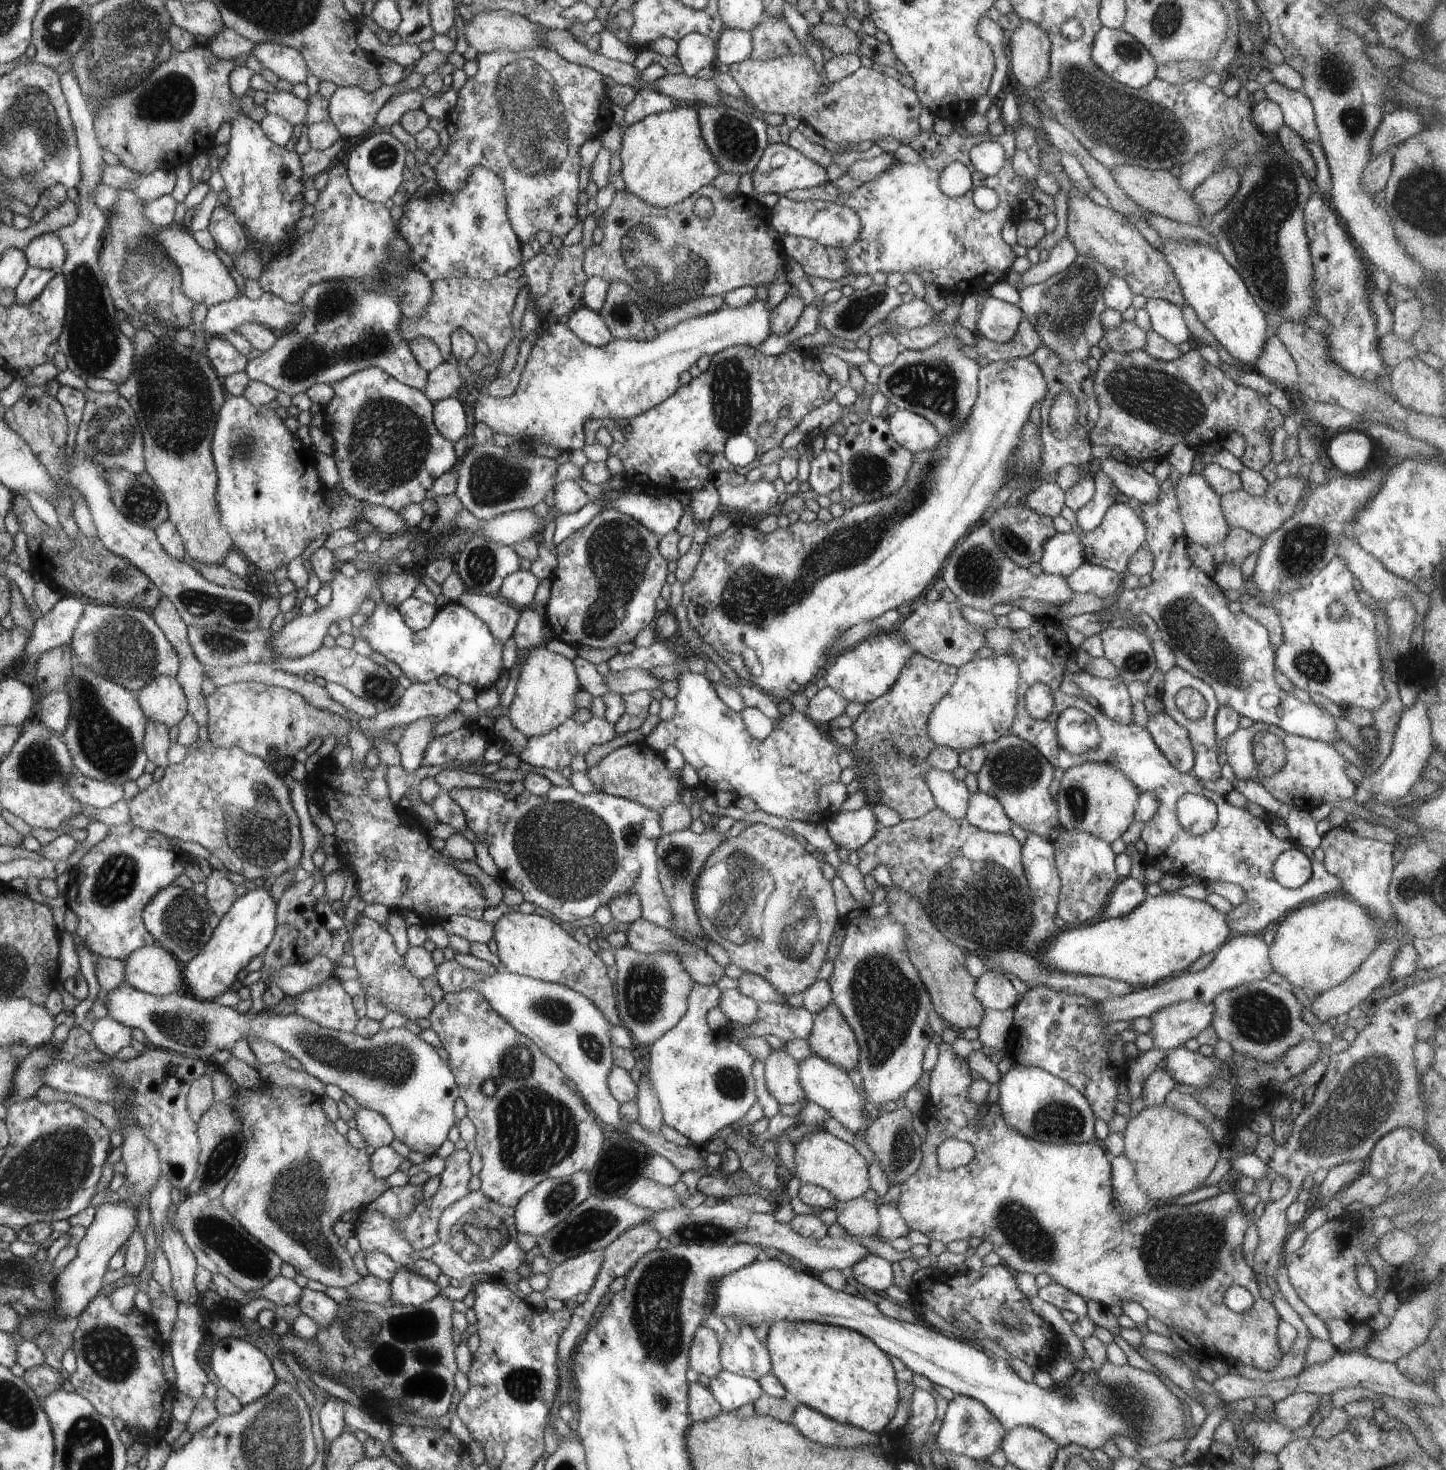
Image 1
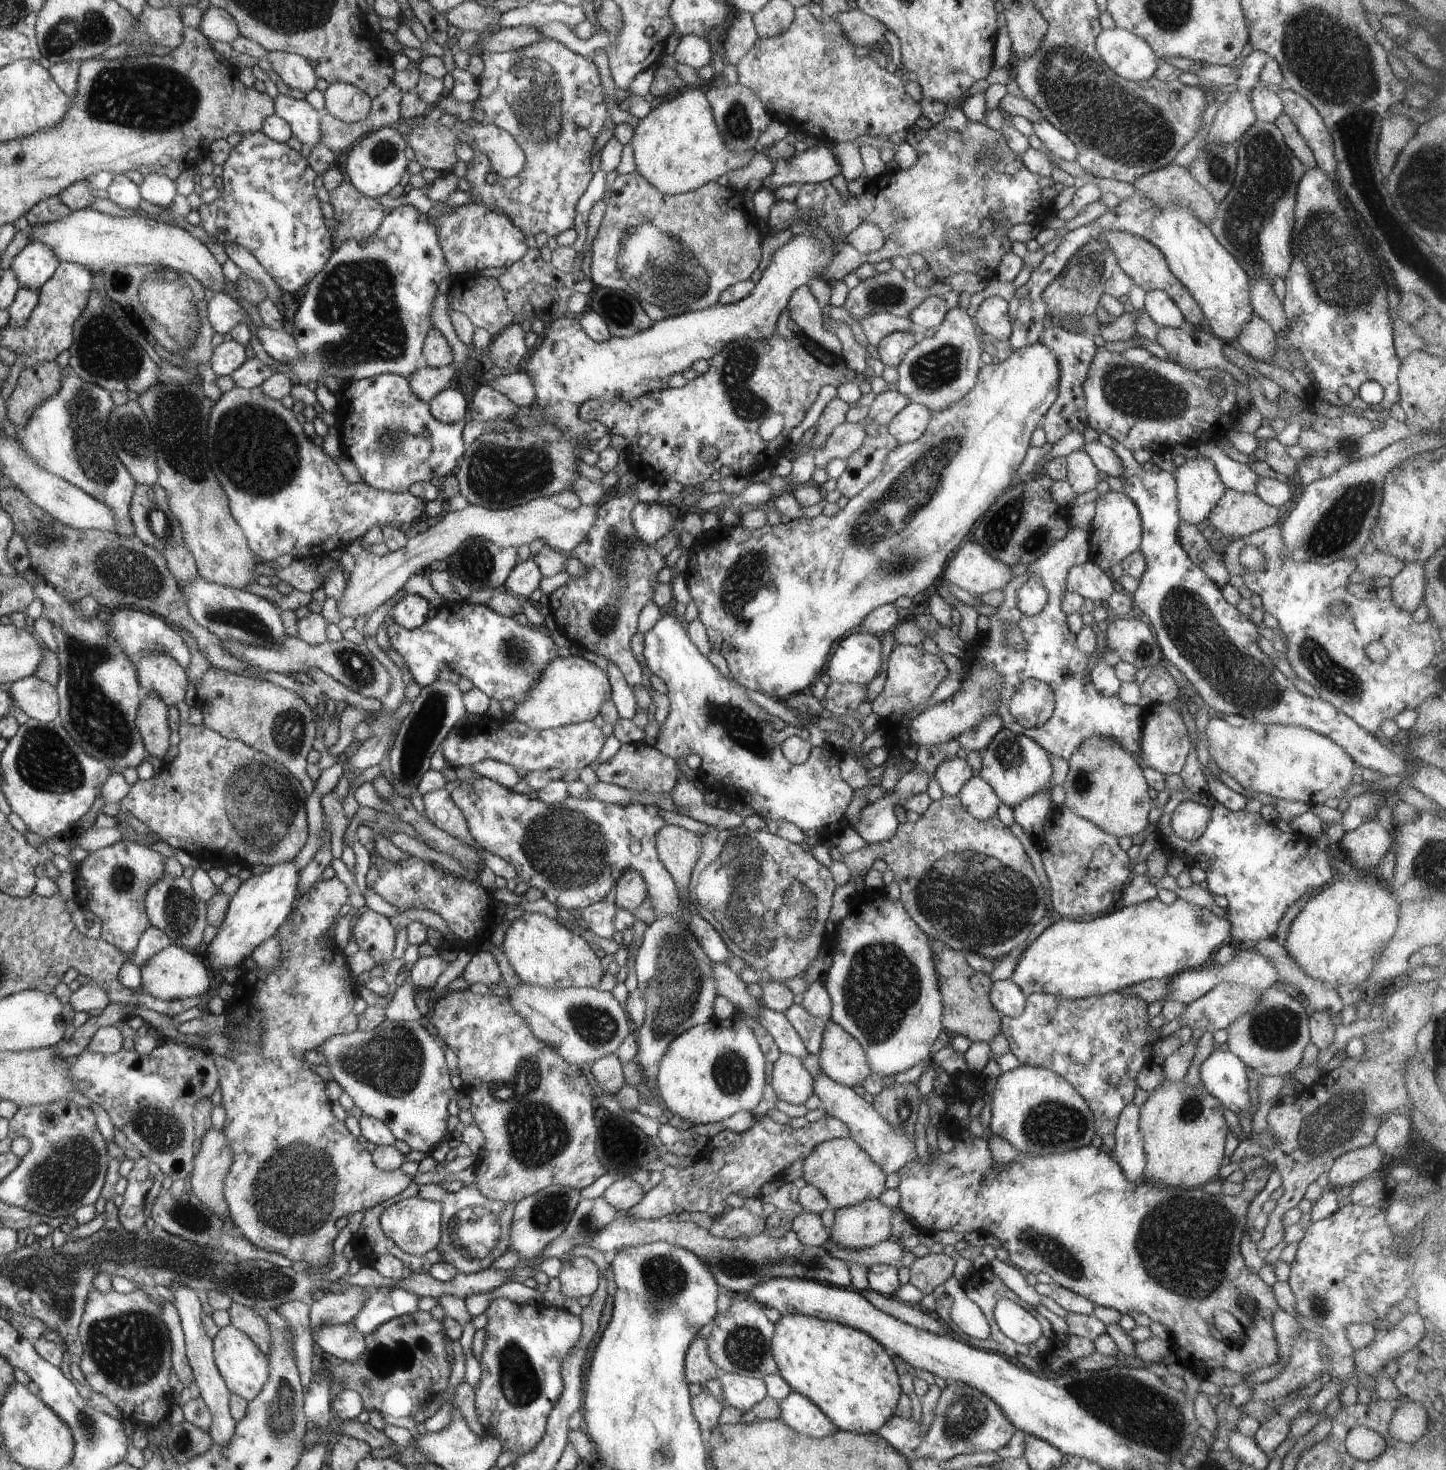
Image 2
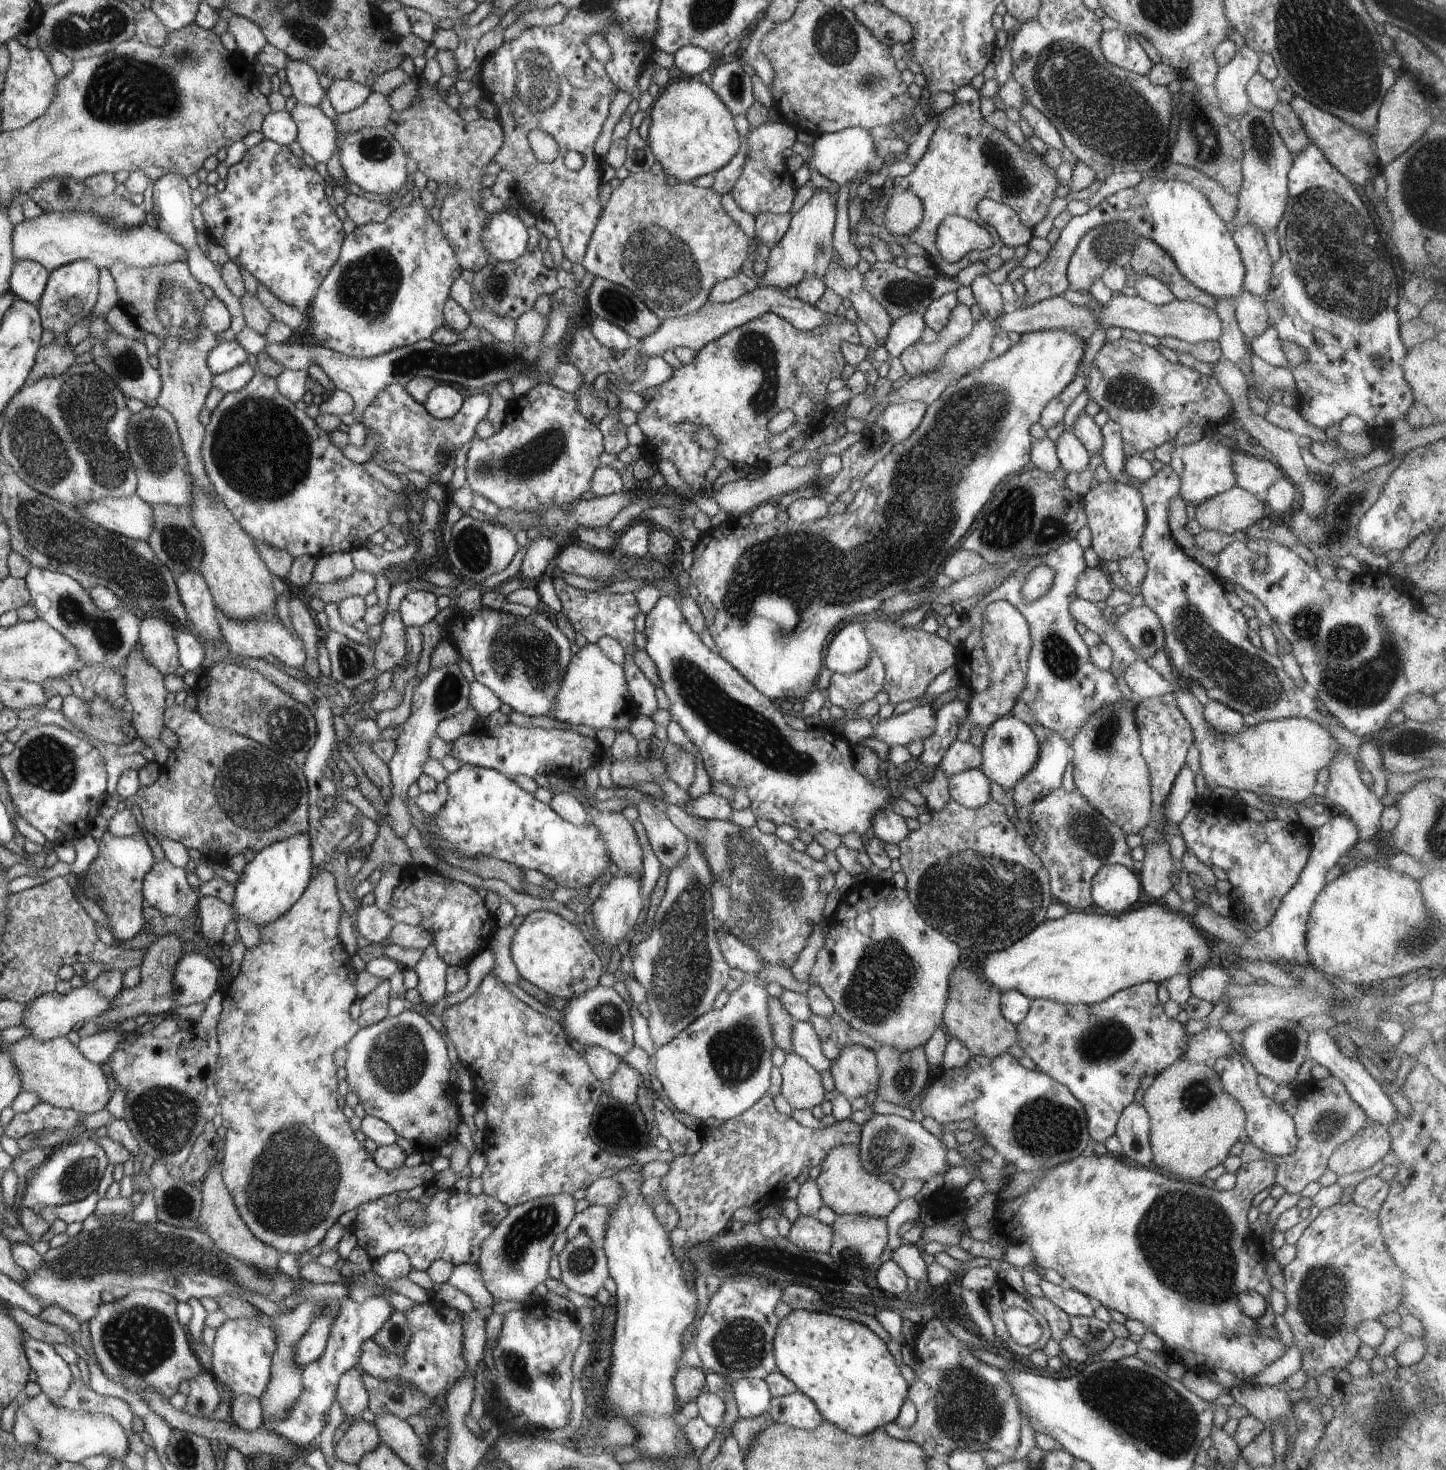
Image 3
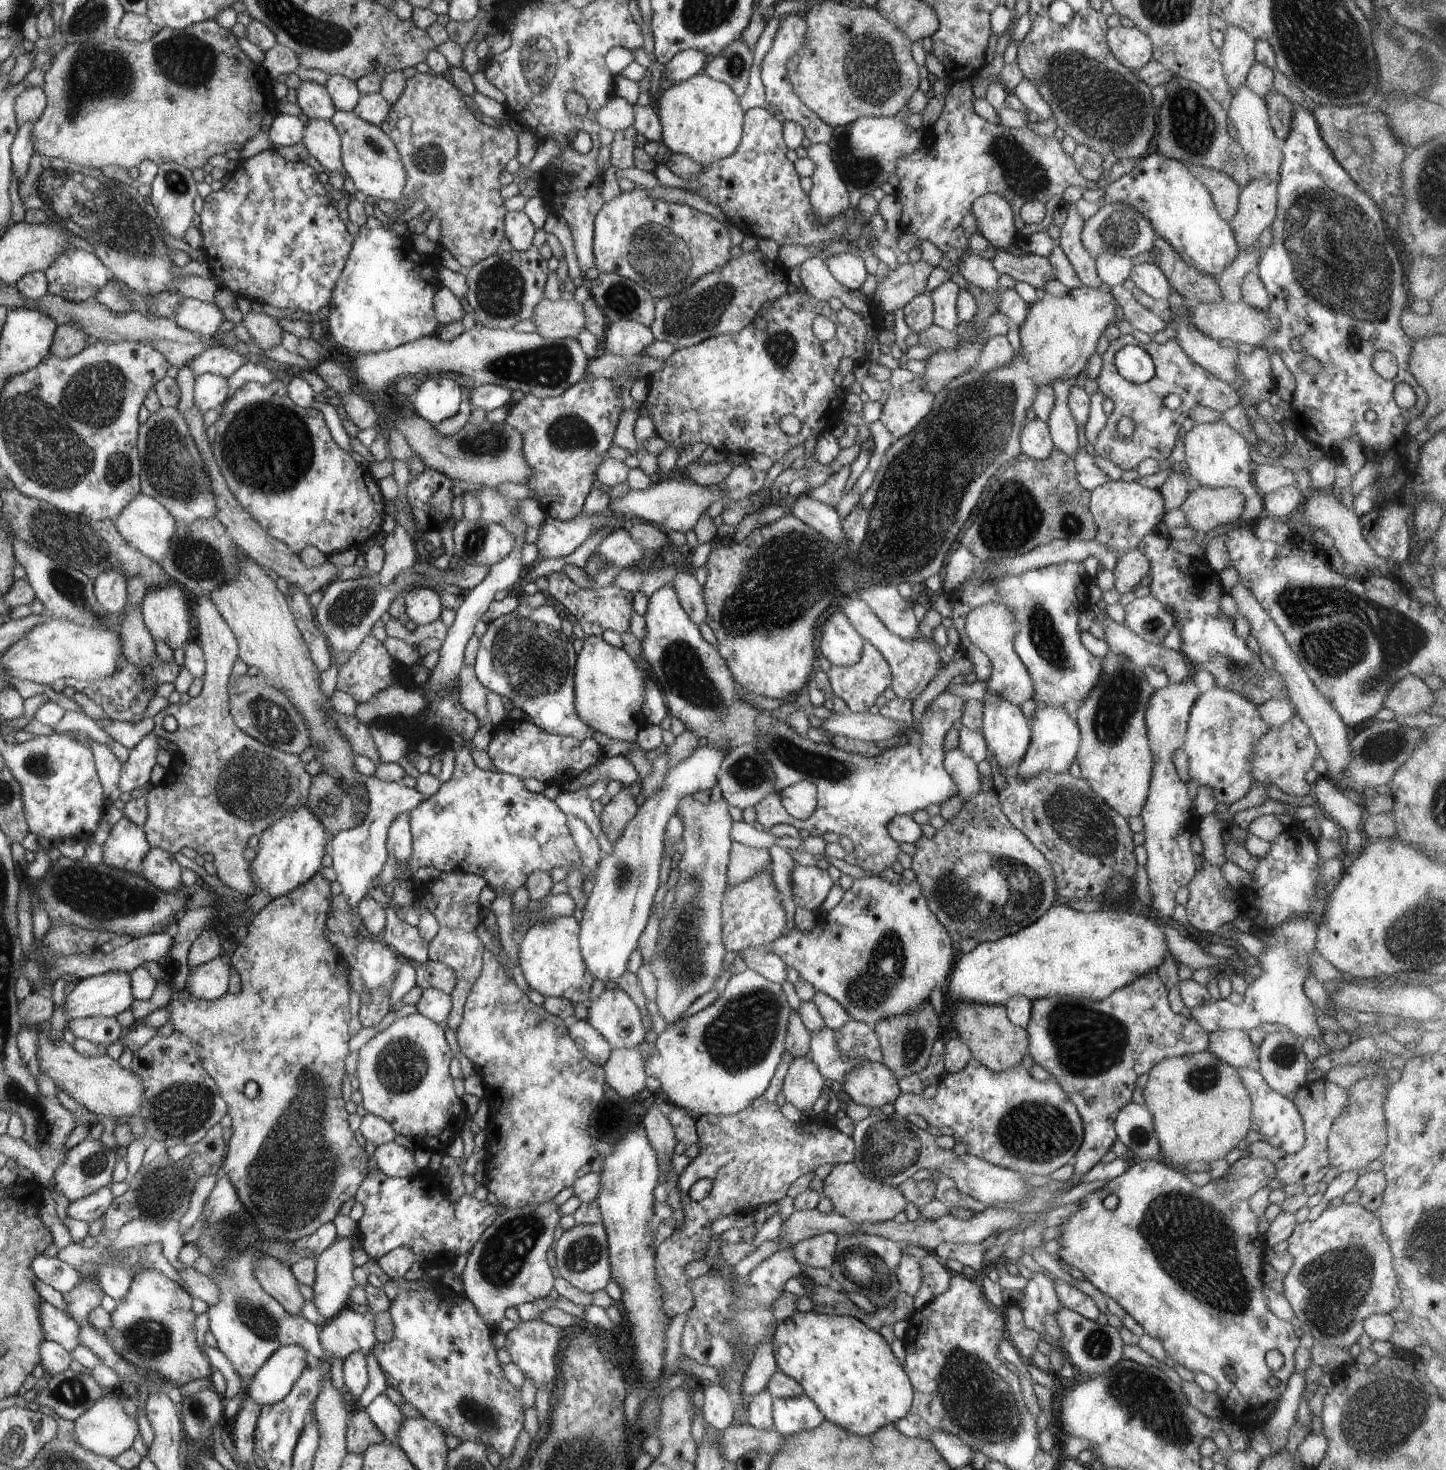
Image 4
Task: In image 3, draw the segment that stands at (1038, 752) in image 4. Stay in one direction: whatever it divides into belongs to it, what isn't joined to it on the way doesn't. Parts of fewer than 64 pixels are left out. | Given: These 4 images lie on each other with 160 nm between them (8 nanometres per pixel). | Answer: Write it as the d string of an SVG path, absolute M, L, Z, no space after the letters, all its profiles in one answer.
M1050 733L1034 768L1016 783L1013 802L1016 808L1029 805L1062 787L1062 776L1072 760L1070 745L1056 733Z

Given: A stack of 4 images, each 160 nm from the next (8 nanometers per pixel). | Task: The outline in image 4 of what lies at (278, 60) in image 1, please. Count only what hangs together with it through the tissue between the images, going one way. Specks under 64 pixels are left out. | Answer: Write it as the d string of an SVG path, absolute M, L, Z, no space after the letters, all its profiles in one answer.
M305 77L300 78L296 104L309 119L330 120L338 111L328 89Z

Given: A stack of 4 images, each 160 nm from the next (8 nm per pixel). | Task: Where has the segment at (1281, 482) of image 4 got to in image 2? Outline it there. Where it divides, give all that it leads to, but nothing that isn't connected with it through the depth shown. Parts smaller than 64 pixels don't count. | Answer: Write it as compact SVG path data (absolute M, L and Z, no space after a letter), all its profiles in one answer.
M1215 443L1199 447L1205 458L1210 458L1227 489L1239 493L1252 493L1260 476L1254 473L1247 464L1229 458Z

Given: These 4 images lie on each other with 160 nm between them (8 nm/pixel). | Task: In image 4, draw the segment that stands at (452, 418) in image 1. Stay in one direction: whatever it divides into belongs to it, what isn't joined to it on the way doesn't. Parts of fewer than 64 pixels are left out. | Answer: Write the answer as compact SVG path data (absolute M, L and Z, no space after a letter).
M434 375L425 380L411 398L415 414L430 424L438 425L458 412L462 404L462 390L456 382Z

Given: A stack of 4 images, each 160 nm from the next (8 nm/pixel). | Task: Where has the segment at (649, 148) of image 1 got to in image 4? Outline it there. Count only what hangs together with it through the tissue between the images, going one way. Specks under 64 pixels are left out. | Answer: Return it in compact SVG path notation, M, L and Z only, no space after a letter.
M704 74L663 86L653 102L661 122L661 142L672 154L688 156L703 167L734 154L741 143L745 117L739 100L727 84Z

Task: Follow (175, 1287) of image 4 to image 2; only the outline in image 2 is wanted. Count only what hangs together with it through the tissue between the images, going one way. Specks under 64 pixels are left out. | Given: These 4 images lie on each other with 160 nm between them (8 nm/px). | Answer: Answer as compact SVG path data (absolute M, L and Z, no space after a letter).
M92 1286L80 1326L84 1355L81 1356L79 1366L88 1381L87 1390L107 1396L119 1408L124 1421L158 1426L158 1422L164 1421L166 1412L170 1410L168 1374L172 1370L173 1360L170 1360L169 1329L161 1316L161 1309L157 1307L157 1301L150 1298L150 1294L154 1295L154 1292L140 1288L123 1294L114 1290L102 1292Z

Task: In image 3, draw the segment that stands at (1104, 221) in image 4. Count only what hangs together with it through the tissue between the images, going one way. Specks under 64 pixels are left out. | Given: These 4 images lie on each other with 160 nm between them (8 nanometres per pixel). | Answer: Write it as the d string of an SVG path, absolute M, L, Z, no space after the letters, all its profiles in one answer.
M1108 223L1091 228L1082 237L1068 263L1067 279L1070 290L1082 293L1089 292L1093 283L1101 278L1109 265L1129 269L1132 251L1137 238L1133 229L1124 223Z

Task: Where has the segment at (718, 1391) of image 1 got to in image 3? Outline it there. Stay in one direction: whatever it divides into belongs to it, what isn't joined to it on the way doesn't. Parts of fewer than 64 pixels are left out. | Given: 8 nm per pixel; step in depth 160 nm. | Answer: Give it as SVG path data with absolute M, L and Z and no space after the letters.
M740 1379L731 1385L740 1418L751 1419L768 1412L772 1396L764 1379Z

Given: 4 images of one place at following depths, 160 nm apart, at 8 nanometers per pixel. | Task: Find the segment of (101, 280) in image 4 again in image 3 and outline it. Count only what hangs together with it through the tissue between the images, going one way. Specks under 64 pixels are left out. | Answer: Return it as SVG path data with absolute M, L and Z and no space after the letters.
M74 261L54 269L49 275L48 286L36 304L44 329L54 334L53 342L58 346L68 344L68 330L82 321L96 304L98 298L99 268L92 261Z

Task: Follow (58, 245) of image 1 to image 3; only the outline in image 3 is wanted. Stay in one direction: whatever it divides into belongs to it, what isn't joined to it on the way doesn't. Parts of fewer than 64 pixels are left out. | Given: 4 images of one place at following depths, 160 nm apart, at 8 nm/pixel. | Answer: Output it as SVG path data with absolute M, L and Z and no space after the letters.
M32 259L14 261L9 288L18 299L37 304L48 286L50 270Z

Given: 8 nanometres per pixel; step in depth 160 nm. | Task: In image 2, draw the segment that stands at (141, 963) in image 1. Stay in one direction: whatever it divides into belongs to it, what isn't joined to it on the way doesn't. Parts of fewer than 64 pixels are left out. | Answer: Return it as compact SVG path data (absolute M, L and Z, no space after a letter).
M172 943L141 966L140 988L150 997L161 1001L179 1001L192 998L210 989L210 969L198 954Z

